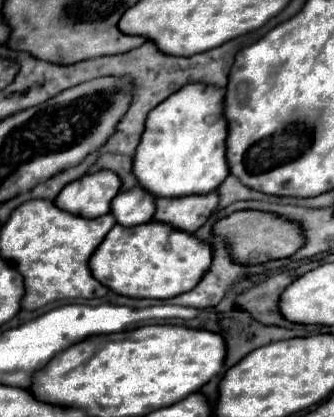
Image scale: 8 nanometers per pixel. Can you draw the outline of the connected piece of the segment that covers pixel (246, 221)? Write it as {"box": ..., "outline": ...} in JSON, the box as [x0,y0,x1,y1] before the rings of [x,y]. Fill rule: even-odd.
{"box":[213,210,305,264],"outline":[[[259,210],[233,212],[227,218],[221,218],[215,224],[213,232],[221,234],[229,240],[231,256],[239,264],[261,264],[265,260],[265,256],[263,256],[265,252],[267,252],[267,260],[287,258],[287,256],[293,256],[305,244],[303,228],[297,222],[277,216],[277,214],[271,214],[271,212],[259,212]],[[263,242],[265,242],[265,250],[263,250]]]}

